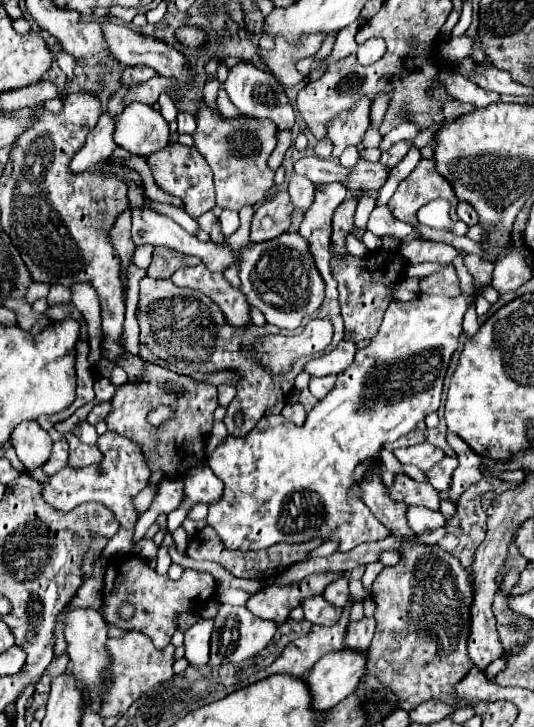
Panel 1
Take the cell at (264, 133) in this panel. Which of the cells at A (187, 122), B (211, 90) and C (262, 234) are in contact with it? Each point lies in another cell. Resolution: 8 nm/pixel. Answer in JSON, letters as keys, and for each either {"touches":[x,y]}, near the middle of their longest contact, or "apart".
{"A":{"touches":[196,126]},"B":{"touches":[208,106]},"C":{"touches":[263,200]}}

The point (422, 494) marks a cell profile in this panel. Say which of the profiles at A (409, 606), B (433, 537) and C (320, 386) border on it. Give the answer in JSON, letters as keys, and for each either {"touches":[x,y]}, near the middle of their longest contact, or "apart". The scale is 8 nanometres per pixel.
{"A":{"touches":[397,501]},"B":"apart","C":"apart"}

